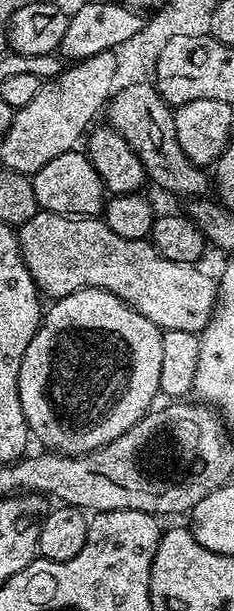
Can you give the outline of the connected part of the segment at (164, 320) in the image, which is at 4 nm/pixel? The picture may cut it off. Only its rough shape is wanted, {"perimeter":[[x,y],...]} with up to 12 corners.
{"perimeter":[[97,216],[17,226],[39,294],[119,297],[163,331],[201,334],[218,299]]}

